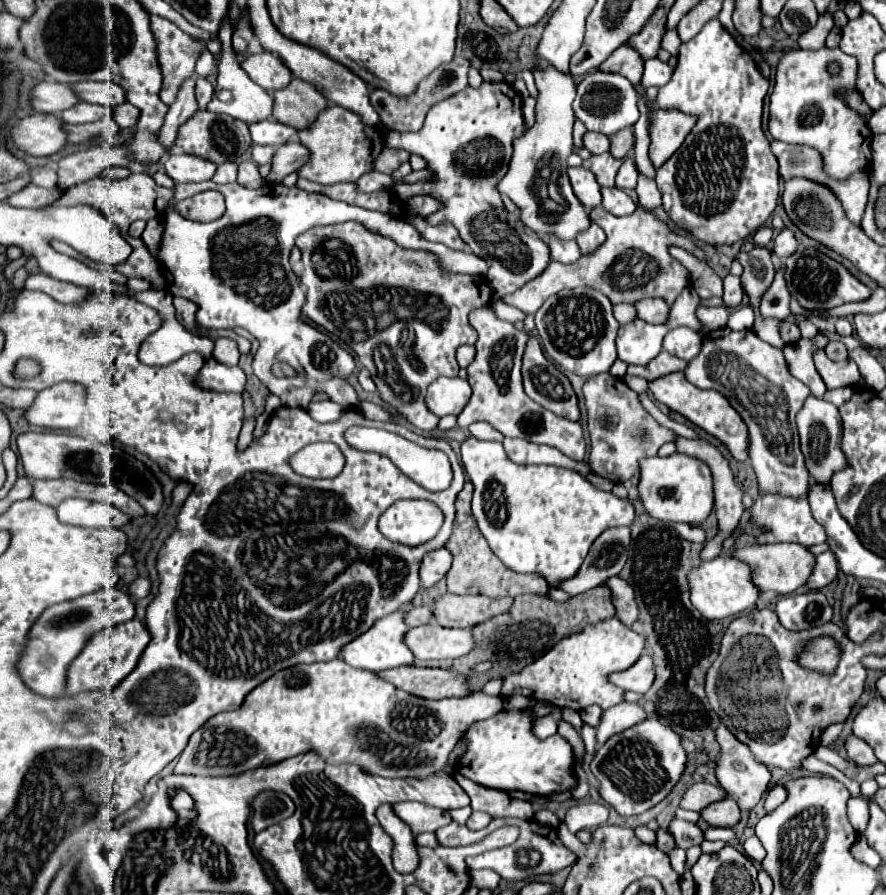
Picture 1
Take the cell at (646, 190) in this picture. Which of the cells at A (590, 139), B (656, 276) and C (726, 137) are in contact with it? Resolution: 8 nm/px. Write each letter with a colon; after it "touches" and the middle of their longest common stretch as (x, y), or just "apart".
A: apart
B: touches (644, 209)
C: touches (658, 191)

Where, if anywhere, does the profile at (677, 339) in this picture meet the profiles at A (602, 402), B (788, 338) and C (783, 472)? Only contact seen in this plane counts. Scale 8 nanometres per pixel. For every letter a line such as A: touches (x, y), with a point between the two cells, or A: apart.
A: apart
B: apart
C: touches (699, 352)

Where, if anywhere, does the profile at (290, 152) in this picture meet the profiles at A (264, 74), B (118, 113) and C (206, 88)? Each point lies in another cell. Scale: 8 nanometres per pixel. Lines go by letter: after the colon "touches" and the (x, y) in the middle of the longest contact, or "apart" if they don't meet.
A: apart
B: apart
C: apart

